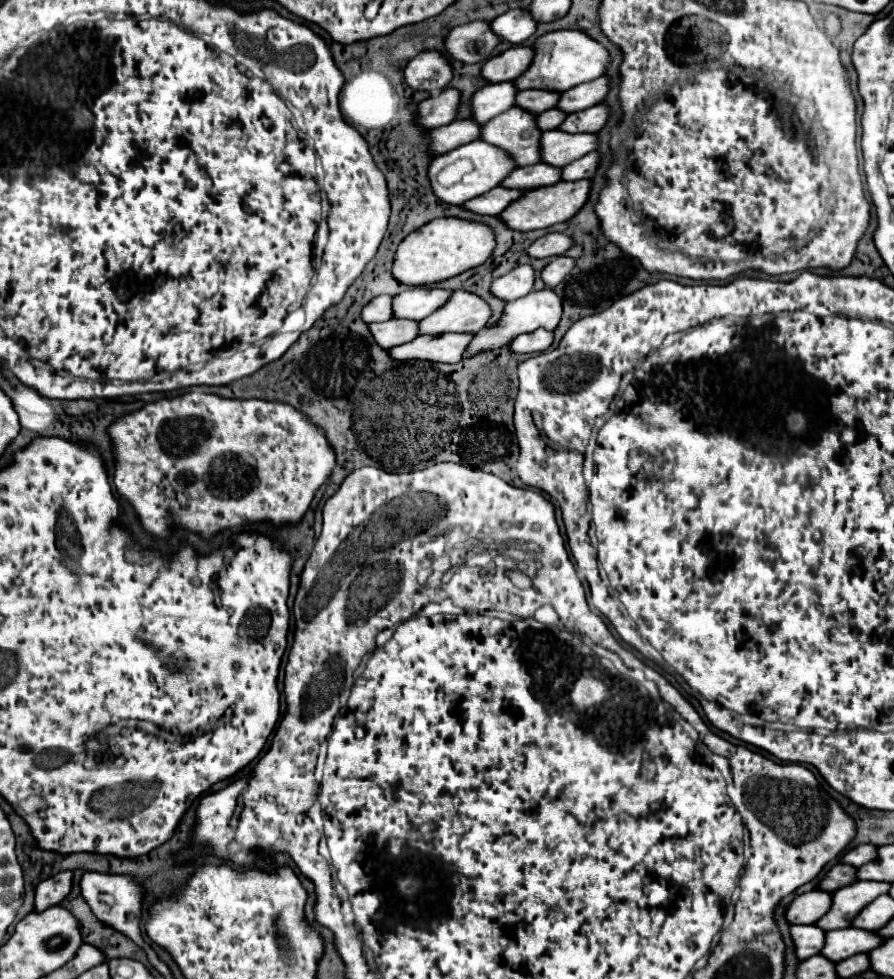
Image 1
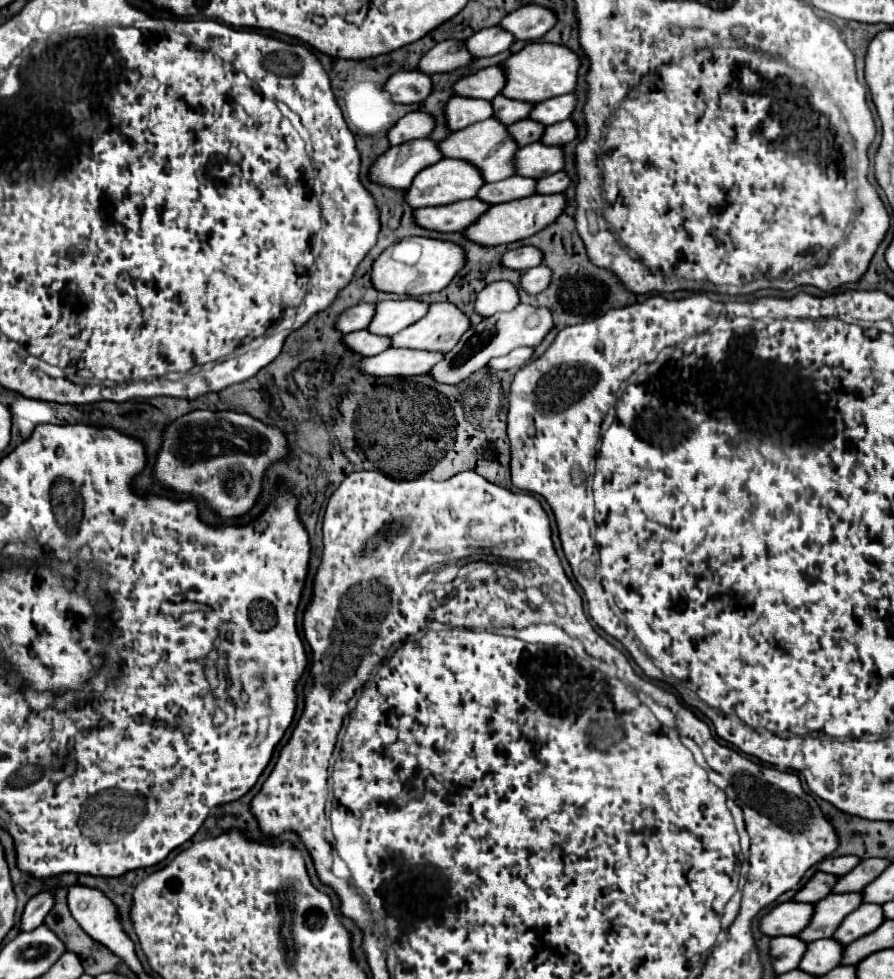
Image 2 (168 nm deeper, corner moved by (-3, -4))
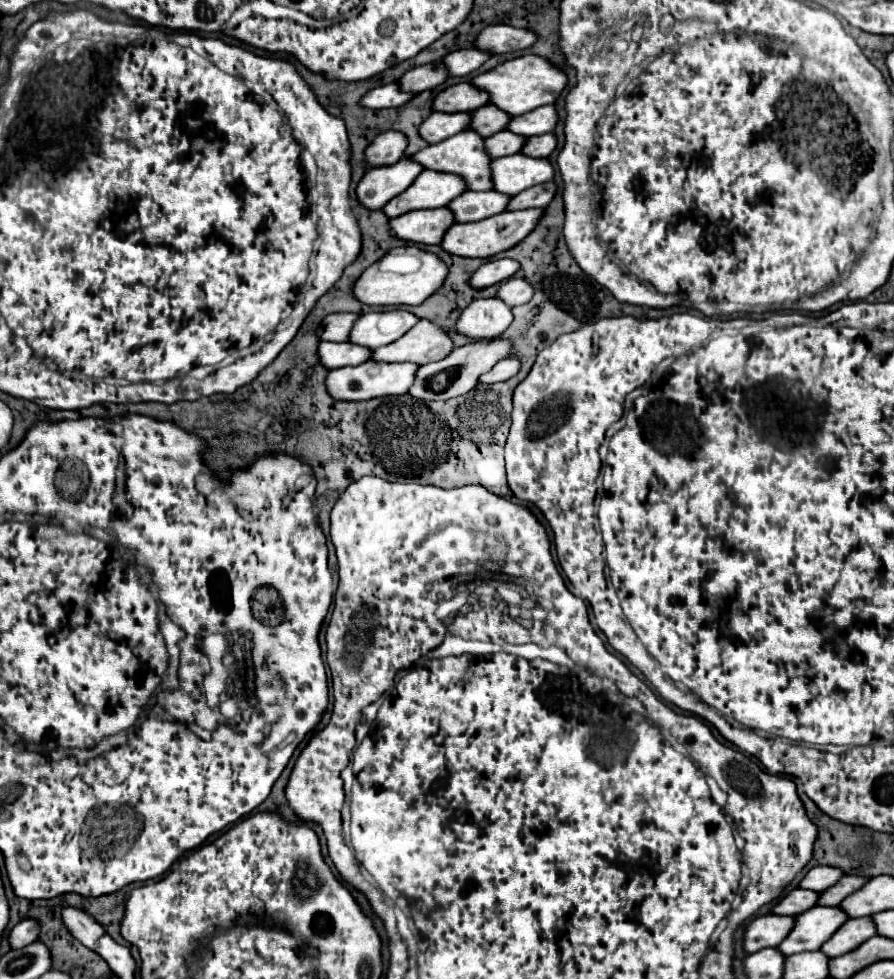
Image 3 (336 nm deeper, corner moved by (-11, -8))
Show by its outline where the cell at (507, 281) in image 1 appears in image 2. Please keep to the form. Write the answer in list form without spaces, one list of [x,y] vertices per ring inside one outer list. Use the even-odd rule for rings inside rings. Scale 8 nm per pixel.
[[[499,280],[493,284],[487,284],[487,288],[483,288],[477,296],[475,302],[475,310],[489,318],[495,312],[509,312],[519,304],[519,292],[517,286],[507,282],[507,280]]]

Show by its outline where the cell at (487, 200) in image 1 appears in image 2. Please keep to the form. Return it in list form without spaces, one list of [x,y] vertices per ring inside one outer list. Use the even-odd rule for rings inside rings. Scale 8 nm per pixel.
[[[471,198],[447,206],[419,208],[415,210],[415,220],[419,226],[427,230],[455,232],[455,230],[465,230],[469,224],[475,224],[475,220],[479,220],[479,216],[487,212],[487,208],[491,208],[491,204],[479,198]]]

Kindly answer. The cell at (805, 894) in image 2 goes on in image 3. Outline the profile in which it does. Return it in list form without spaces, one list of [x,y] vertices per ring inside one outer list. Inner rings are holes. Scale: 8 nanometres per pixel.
[[[795,888],[791,890],[785,898],[781,898],[771,914],[779,914],[779,916],[797,916],[799,912],[805,912],[809,908],[815,906],[819,898],[819,892],[811,892],[811,890],[803,890],[803,888]]]

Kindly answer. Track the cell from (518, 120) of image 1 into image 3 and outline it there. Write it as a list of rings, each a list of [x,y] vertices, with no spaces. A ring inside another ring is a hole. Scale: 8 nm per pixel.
[[[459,132],[439,144],[431,144],[431,146],[425,146],[423,150],[415,152],[413,156],[409,156],[409,160],[415,160],[417,164],[421,164],[423,168],[427,170],[435,170],[435,172],[449,172],[449,174],[457,174],[465,180],[467,184],[467,190],[475,190],[475,192],[481,192],[481,190],[491,190],[493,184],[491,184],[491,170],[489,170],[489,162],[491,158],[485,154],[485,148],[483,148],[483,138],[475,132]]]

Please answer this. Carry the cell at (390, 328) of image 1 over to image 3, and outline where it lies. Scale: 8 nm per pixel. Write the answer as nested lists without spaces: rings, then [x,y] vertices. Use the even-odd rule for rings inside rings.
[[[319,342],[319,364],[327,366],[329,370],[343,368],[343,366],[357,366],[367,362],[371,356],[369,348],[357,348],[357,344],[343,342]]]

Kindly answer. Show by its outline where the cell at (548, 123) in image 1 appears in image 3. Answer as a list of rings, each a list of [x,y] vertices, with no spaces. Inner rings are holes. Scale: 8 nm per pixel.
[[[497,132],[489,138],[485,138],[485,148],[487,148],[487,156],[493,158],[501,158],[501,156],[509,156],[509,154],[517,154],[523,148],[525,138],[523,136],[515,136],[513,132]]]

